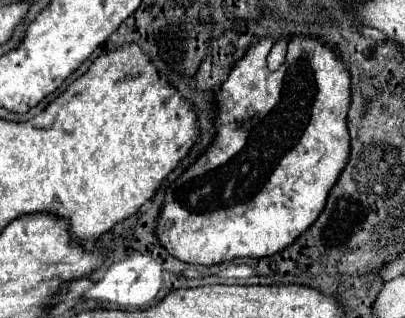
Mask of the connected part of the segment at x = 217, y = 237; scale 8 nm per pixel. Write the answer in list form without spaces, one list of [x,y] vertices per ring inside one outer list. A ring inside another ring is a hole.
[[[304,37],[304,39],[292,39],[286,51],[286,61],[284,65],[270,73],[266,67],[266,55],[272,49],[272,39],[260,39],[256,45],[252,45],[246,53],[246,57],[242,61],[238,61],[234,65],[234,69],[230,71],[228,79],[222,83],[220,91],[216,93],[216,109],[218,109],[218,121],[216,121],[216,135],[214,141],[210,143],[210,147],[202,153],[202,157],[198,157],[188,169],[186,173],[182,173],[168,189],[164,195],[164,207],[158,215],[156,221],[156,237],[160,239],[160,243],[166,247],[166,251],[184,261],[184,263],[194,263],[194,265],[218,265],[224,261],[234,261],[234,259],[246,259],[246,257],[268,257],[274,255],[278,251],[284,251],[288,245],[292,245],[320,215],[320,211],[324,209],[326,197],[330,193],[330,189],[334,187],[340,171],[344,169],[344,165],[348,163],[348,155],[350,155],[350,139],[348,139],[348,129],[346,129],[346,113],[350,107],[350,91],[348,91],[348,71],[344,69],[344,65],[340,63],[340,59],[334,55],[332,49],[324,47],[320,41],[312,39],[312,37]]]

